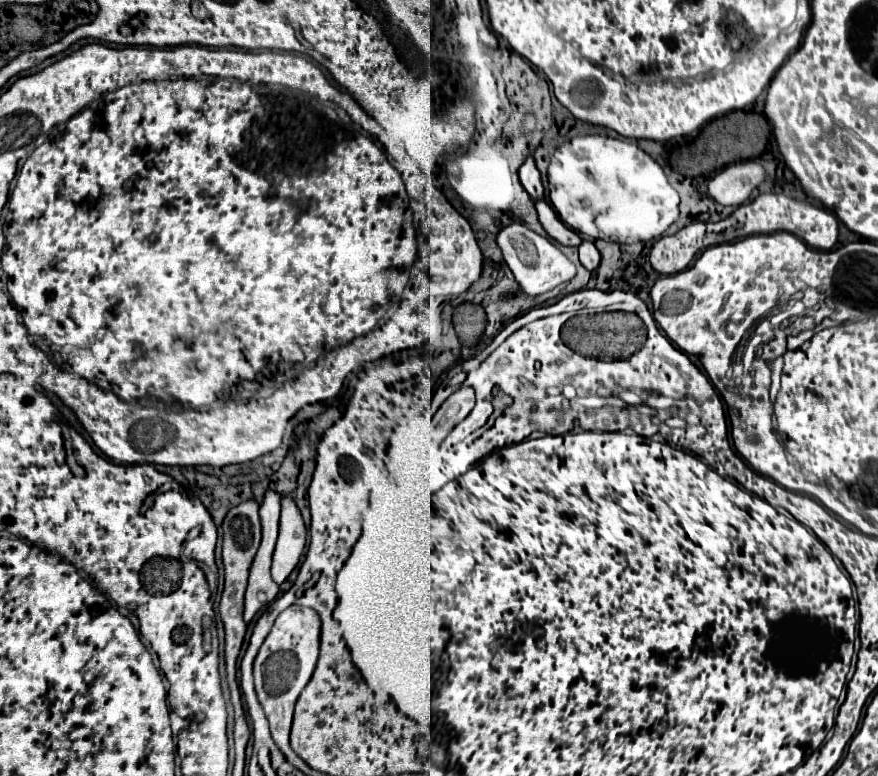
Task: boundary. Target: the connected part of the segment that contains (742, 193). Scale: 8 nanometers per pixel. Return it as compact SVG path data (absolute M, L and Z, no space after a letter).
M756 162L730 164L708 182L708 194L722 206L744 204L764 180L764 168Z

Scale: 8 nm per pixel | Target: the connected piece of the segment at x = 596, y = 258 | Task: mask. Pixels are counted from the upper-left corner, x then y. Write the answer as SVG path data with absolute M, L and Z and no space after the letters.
M582 242L578 246L578 250L580 250L580 262L586 270L592 272L600 266L600 252L596 250L596 246L592 242Z

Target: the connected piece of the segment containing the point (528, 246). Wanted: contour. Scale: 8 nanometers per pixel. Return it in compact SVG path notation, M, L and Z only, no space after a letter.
M510 224L498 234L498 246L504 254L506 264L510 266L514 280L518 282L518 288L526 296L538 296L544 294L576 276L576 266L544 236L532 232L524 224Z

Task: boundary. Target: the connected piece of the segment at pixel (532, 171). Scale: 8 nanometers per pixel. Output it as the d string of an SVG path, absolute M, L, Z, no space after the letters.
M532 156L520 166L520 182L522 182L524 190L530 194L532 200L540 200L540 198L544 196L544 188L542 188L540 172L538 172L538 168L536 168Z

